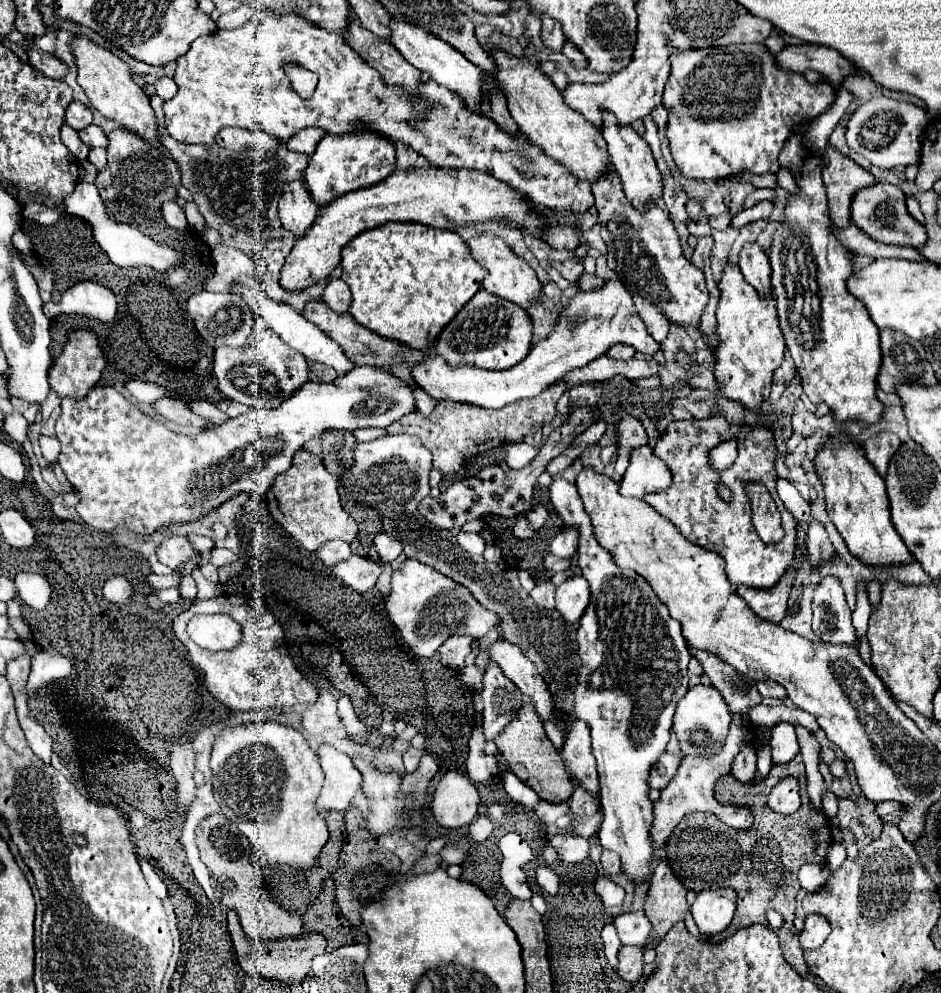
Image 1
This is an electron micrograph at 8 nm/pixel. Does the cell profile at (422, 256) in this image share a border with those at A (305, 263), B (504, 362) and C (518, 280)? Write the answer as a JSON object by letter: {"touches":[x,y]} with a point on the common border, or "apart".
{"A":{"touches":[389,221]},"B":{"touches":[452,318]},"C":{"touches":[477,262]}}

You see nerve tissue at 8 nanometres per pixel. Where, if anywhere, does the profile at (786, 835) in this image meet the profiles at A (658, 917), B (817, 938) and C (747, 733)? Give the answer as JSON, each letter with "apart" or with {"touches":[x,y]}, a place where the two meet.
{"A":{"touches":[675,874]},"B":{"touches":[799,942]},"C":{"touches":[716,815]}}

